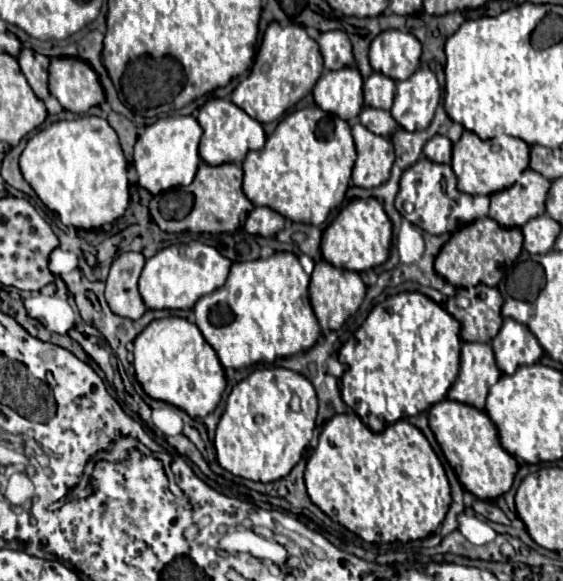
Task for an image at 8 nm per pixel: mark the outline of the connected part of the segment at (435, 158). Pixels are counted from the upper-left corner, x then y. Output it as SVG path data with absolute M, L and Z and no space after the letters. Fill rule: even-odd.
M444 135L432 137L424 145L424 157L430 159L432 163L450 163L450 159L452 159L452 141Z

